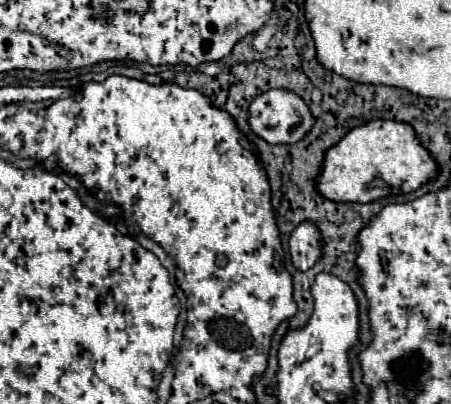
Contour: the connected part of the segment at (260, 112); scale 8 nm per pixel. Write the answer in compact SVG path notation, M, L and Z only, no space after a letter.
M271 89L267 93L261 93L249 105L251 131L271 145L297 143L313 127L313 123L315 123L315 119L309 113L309 107L305 105L305 101L299 95L285 91L285 89Z

